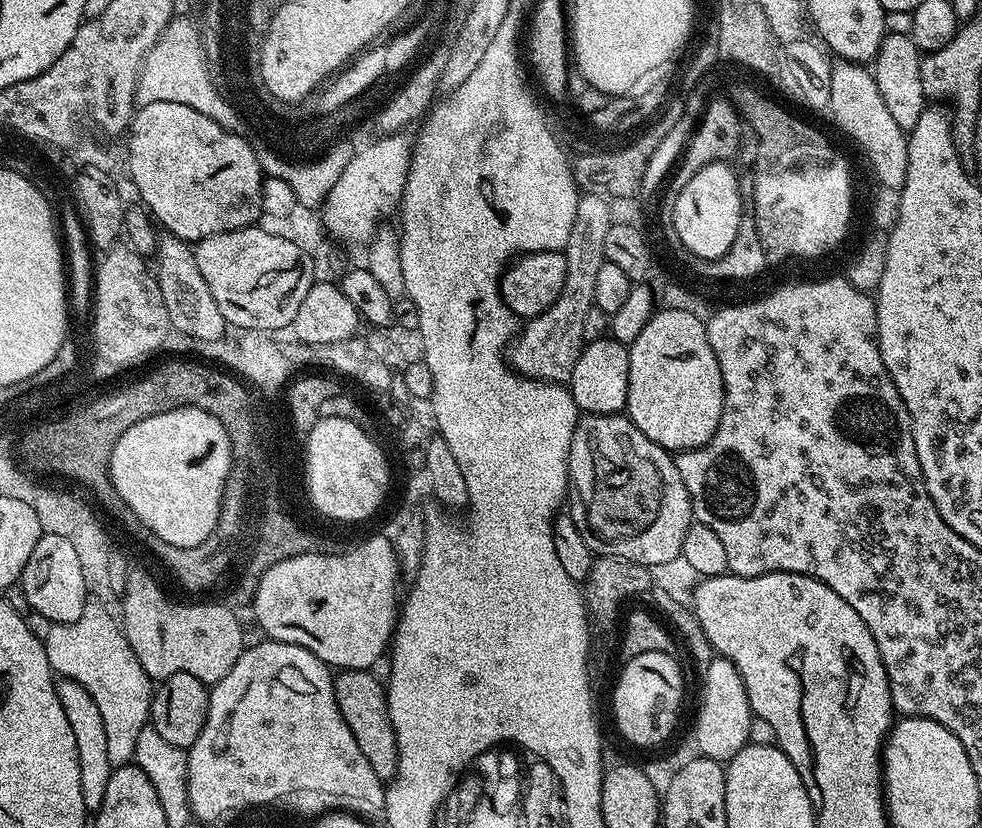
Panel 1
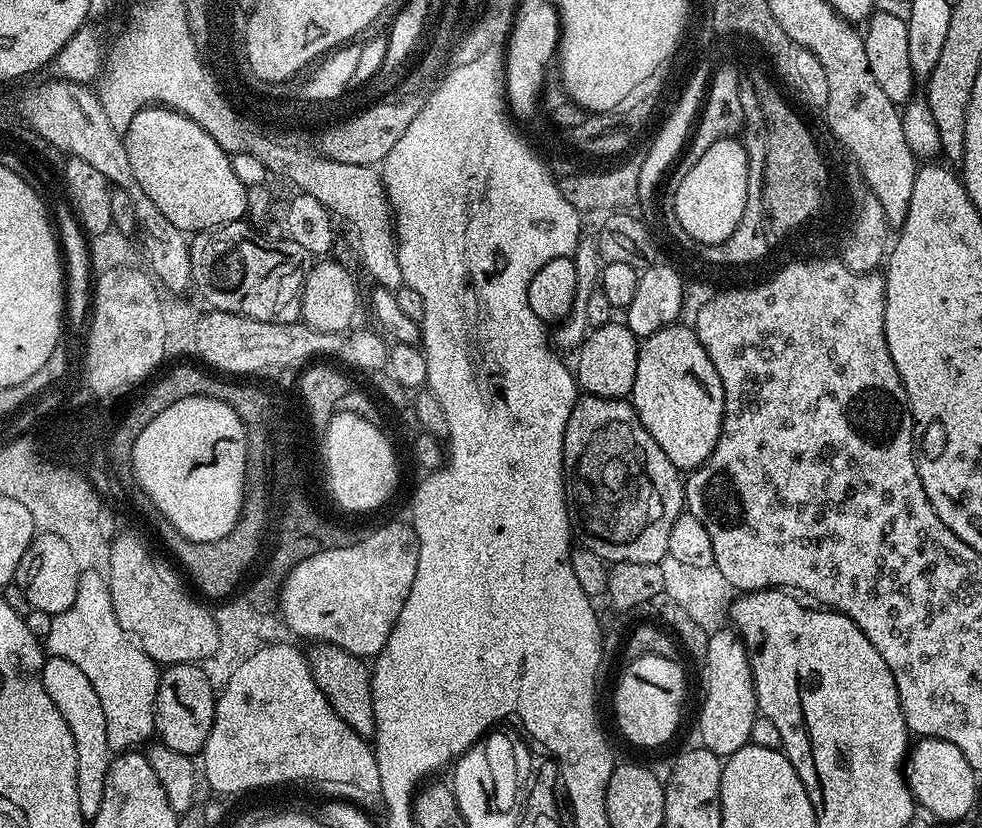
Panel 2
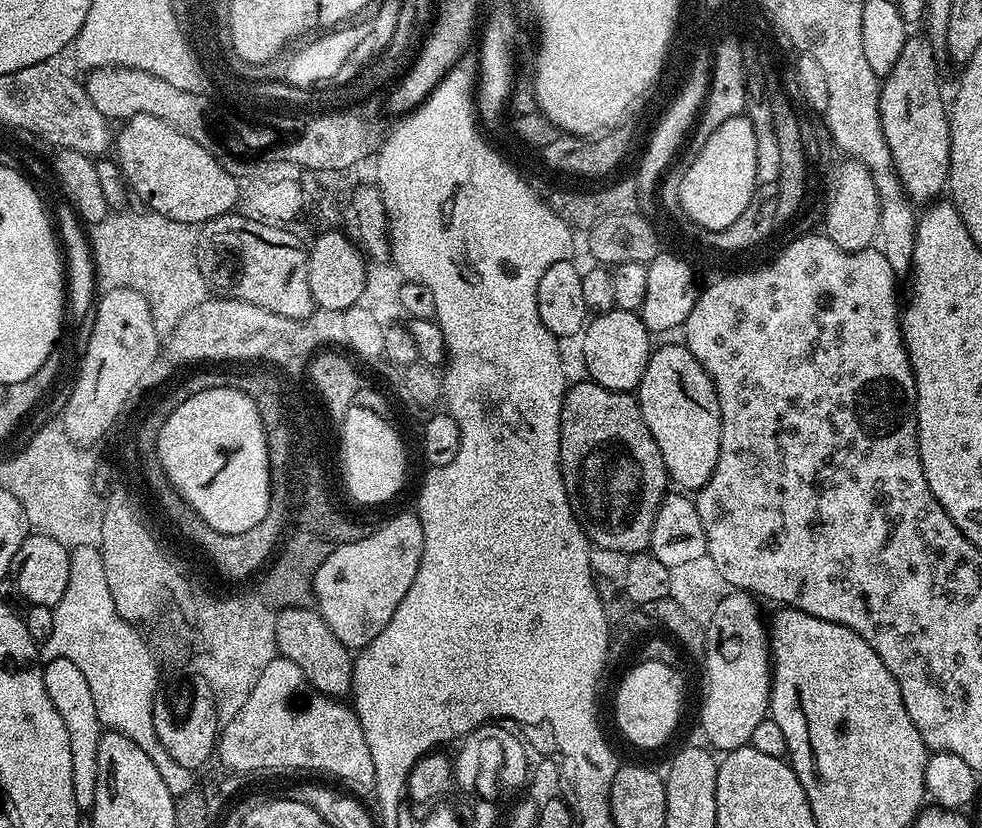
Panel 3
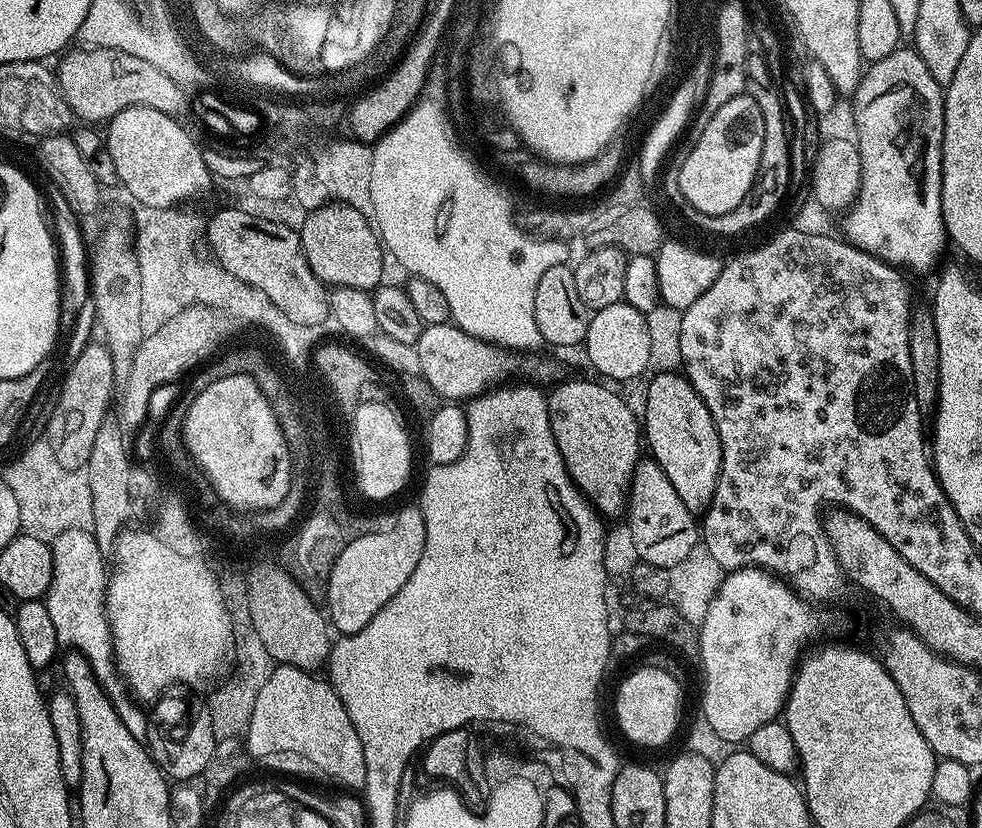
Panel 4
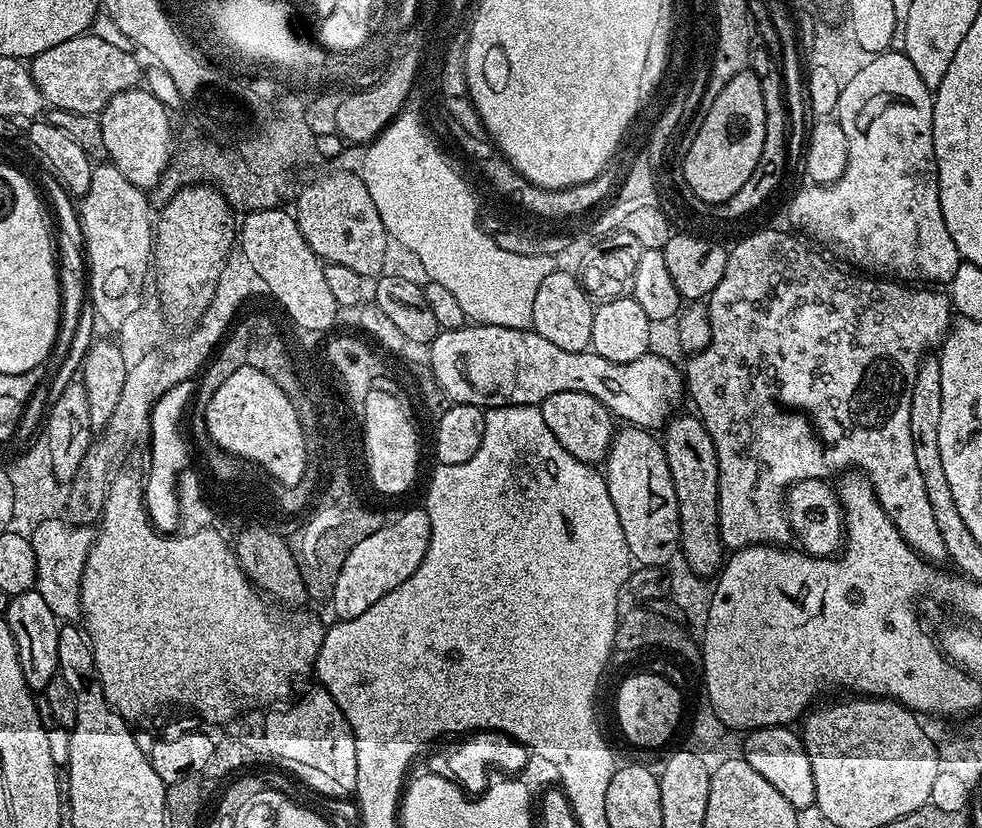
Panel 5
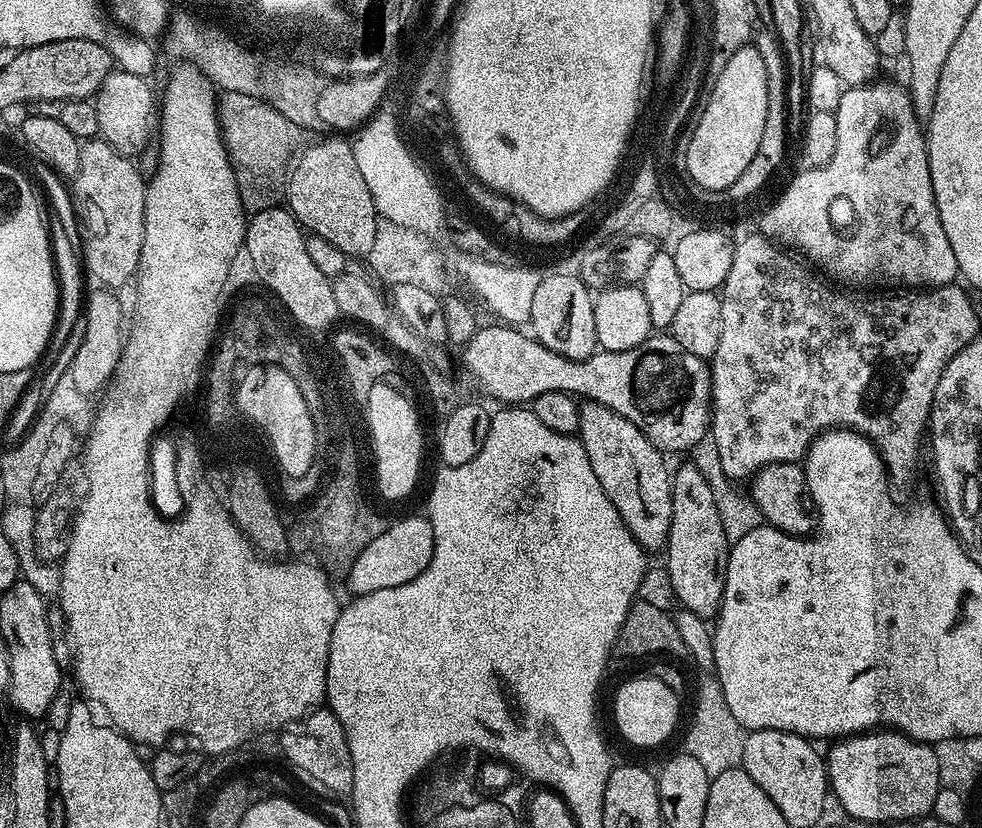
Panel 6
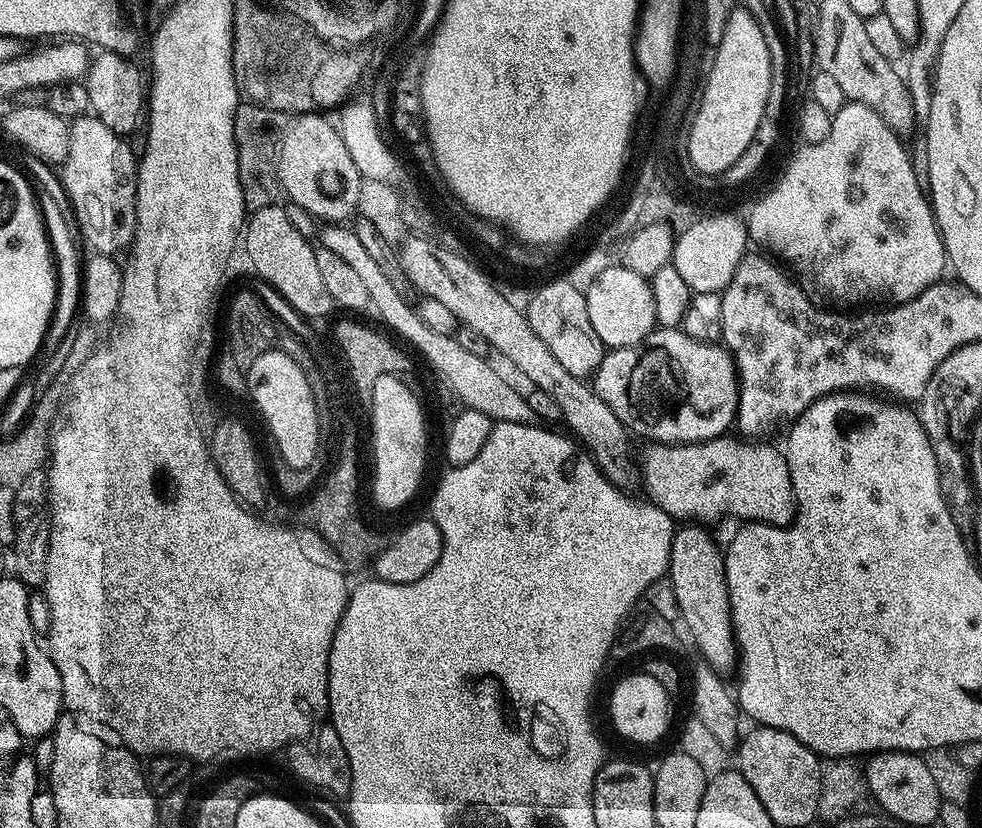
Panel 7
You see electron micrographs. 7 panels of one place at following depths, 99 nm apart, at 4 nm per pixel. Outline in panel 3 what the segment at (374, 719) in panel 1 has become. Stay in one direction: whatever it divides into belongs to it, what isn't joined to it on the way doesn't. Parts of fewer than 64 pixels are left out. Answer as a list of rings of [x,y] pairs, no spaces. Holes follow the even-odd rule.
[[[281,608],[275,613],[275,618],[277,653],[283,659],[294,662],[294,666],[298,666],[298,670],[302,670],[302,674],[308,679],[310,686],[319,690],[322,695],[333,698],[347,697],[352,690],[352,661],[354,656],[345,644],[338,642],[334,630],[330,630],[330,626],[326,626],[319,611],[312,608]]]

